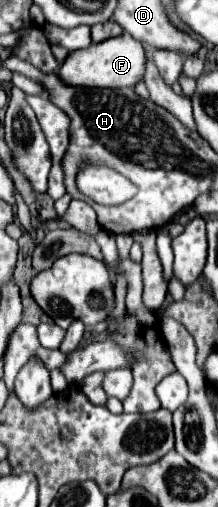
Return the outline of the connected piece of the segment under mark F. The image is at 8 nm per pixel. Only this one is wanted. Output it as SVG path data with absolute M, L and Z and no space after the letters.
M128 32L116 38L108 38L100 44L90 44L90 48L74 50L66 56L66 60L60 64L56 74L64 84L76 84L84 88L124 88L134 86L142 80L146 66L146 52L144 44L134 40Z

